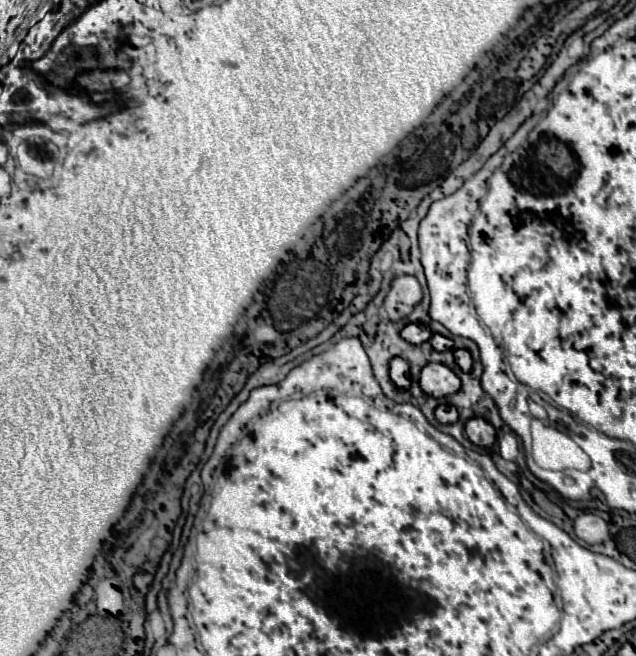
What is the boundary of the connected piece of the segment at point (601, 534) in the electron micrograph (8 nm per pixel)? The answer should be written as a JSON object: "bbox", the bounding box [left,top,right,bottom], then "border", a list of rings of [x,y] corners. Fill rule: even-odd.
{"bbox":[573,513,611,545],"border":[[[581,513],[575,521],[573,521],[573,529],[575,529],[575,535],[593,545],[593,543],[603,543],[603,541],[609,541],[611,535],[609,535],[609,527],[607,523],[593,515],[593,513]]]}

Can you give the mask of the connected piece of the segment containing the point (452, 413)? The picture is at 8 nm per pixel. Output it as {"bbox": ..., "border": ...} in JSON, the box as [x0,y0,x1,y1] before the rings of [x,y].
{"bbox":[435,403,457,423],"border":[[[441,403],[435,409],[435,417],[439,423],[455,423],[457,421],[457,409],[449,403]]]}

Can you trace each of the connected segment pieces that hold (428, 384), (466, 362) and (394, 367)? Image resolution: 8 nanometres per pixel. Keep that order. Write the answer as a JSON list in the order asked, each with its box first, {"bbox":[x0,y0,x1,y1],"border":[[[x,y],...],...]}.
[{"bbox":[419,363,461,397],"border":[[[429,363],[421,371],[419,385],[423,393],[433,395],[433,397],[447,397],[451,393],[457,393],[461,387],[459,377],[443,363]]]},{"bbox":[453,349,471,372],"border":[[[455,349],[453,355],[455,355],[456,364],[461,369],[465,369],[465,372],[469,372],[469,369],[471,369],[471,355],[469,355],[469,351],[467,349]]]},{"bbox":[391,357,409,389],"border":[[[395,357],[391,361],[391,381],[399,389],[407,389],[409,387],[409,365],[401,357]]]}]

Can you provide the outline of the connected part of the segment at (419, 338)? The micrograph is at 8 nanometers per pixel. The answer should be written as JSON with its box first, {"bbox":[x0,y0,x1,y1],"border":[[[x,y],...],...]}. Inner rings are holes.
{"bbox":[401,323,433,345],"border":[[[407,323],[403,329],[401,329],[401,337],[407,341],[407,343],[415,343],[415,345],[421,345],[425,341],[429,341],[433,335],[433,331],[423,325],[423,323]]]}

